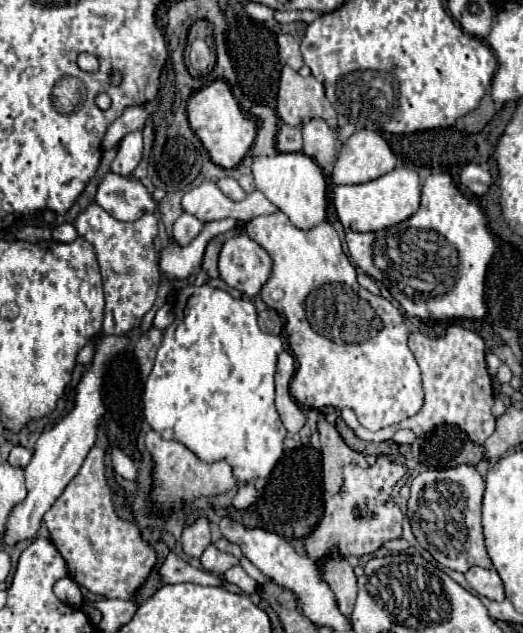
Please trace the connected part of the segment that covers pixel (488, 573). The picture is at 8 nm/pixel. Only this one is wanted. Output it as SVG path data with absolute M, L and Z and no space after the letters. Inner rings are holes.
M472 566L466 572L466 580L480 596L486 596L486 598L496 600L496 602L504 600L504 586L502 586L502 580L494 568Z

